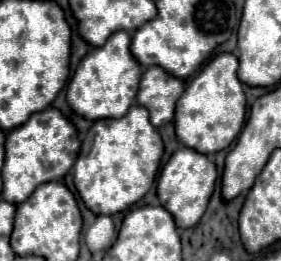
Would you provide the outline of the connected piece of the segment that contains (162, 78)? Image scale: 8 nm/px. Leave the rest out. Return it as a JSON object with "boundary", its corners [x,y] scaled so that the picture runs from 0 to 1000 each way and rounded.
{"boundary":[[[530,257],[509,272],[488,402],[530,418],[537,479],[566,487],[580,471],[609,471],[623,433],[623,387],[651,356],[651,310],[601,295],[573,257]]]}

